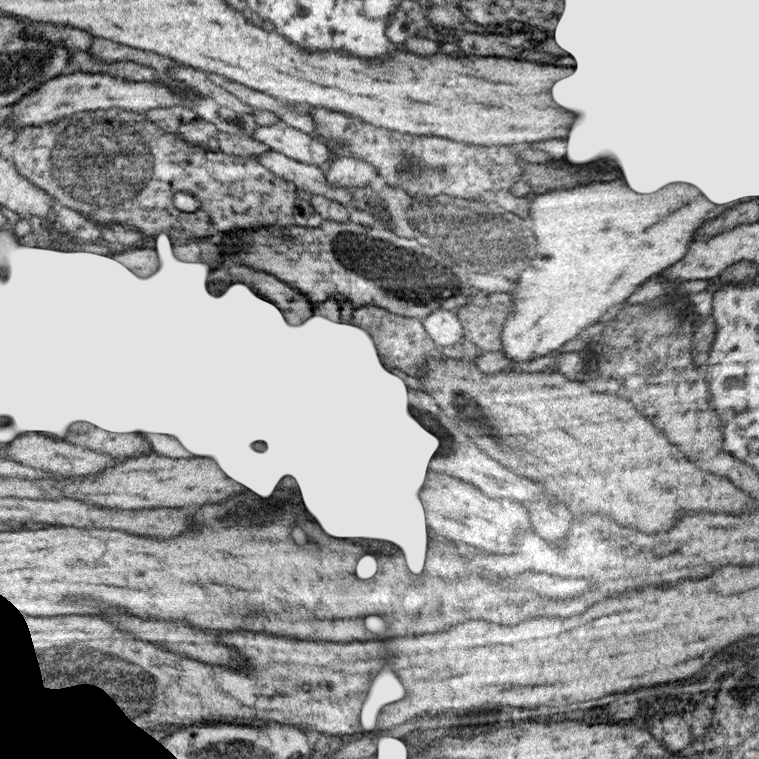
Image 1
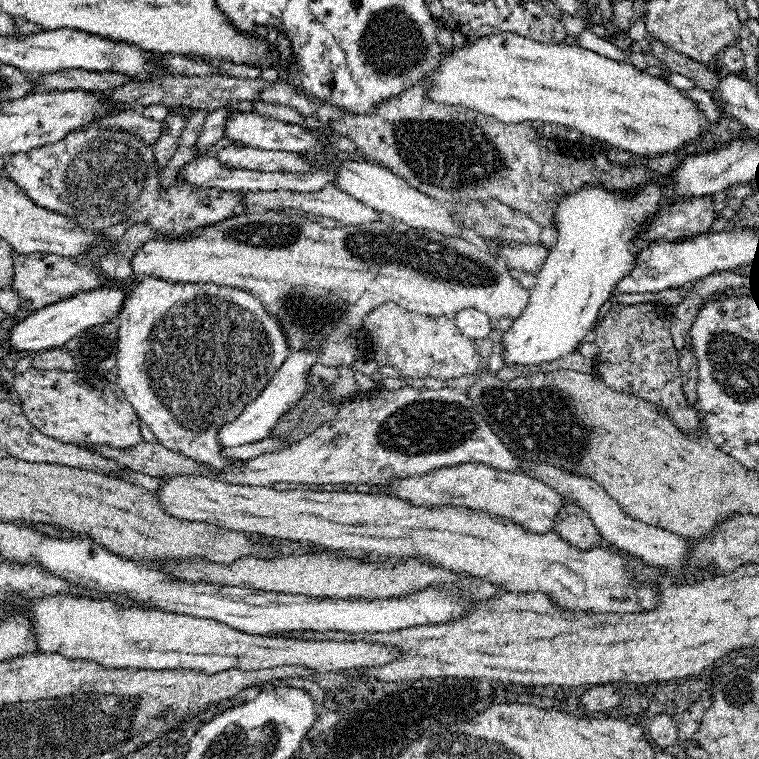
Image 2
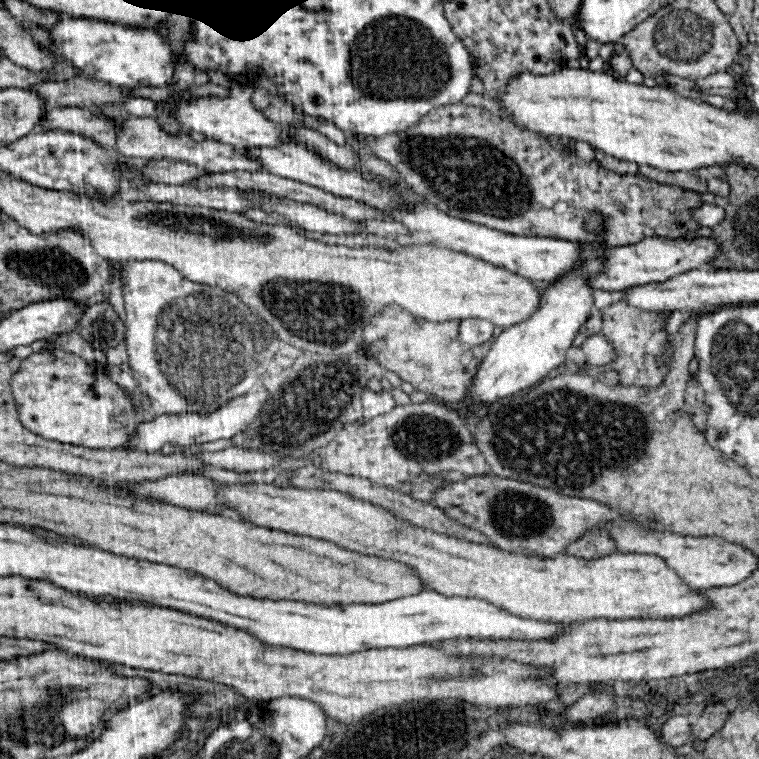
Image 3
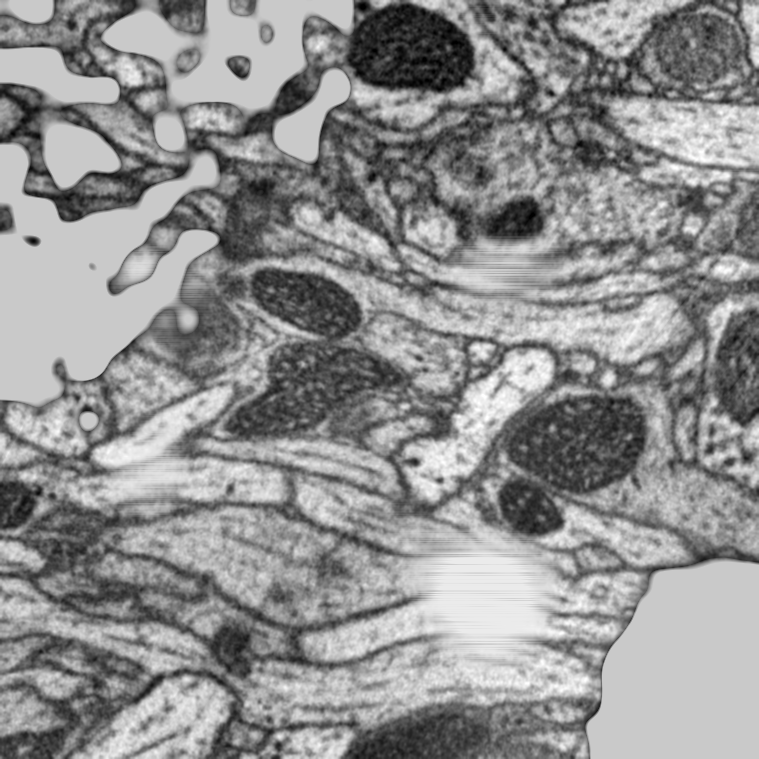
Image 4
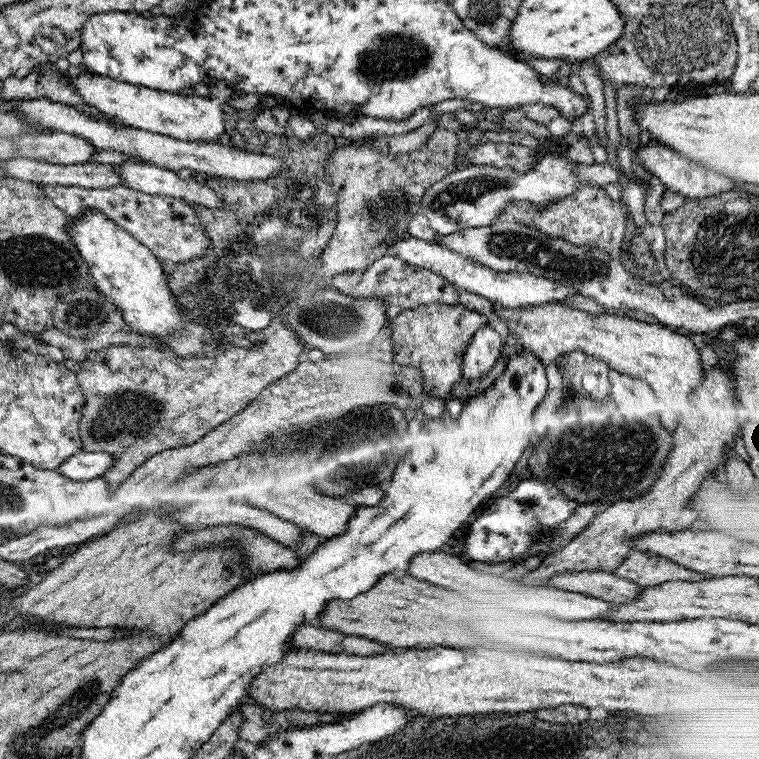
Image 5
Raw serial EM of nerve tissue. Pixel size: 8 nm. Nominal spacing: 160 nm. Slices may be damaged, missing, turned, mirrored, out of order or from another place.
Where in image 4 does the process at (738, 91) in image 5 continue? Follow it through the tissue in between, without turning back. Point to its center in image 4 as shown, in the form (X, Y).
(753, 18)

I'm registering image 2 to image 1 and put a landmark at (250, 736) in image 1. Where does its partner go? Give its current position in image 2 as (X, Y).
(243, 716)

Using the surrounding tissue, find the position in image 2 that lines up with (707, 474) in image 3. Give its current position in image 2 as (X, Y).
(707, 471)

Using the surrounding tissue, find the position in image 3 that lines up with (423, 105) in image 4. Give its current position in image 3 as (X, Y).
(416, 112)

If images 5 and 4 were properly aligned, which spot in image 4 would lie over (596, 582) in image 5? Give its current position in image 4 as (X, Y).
(571, 573)

